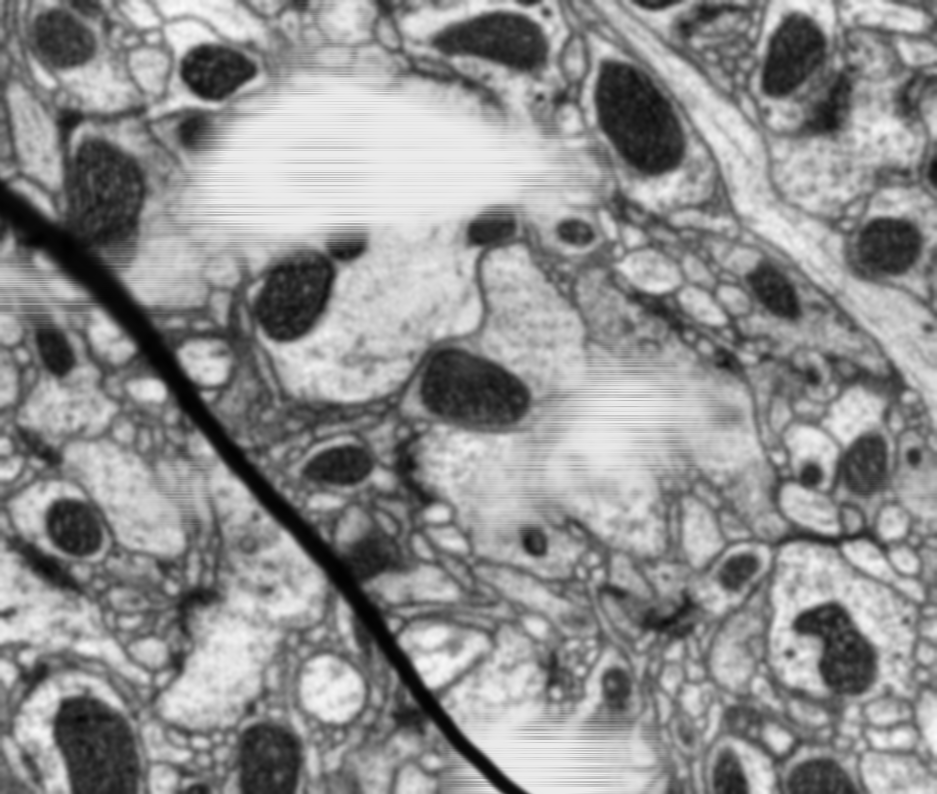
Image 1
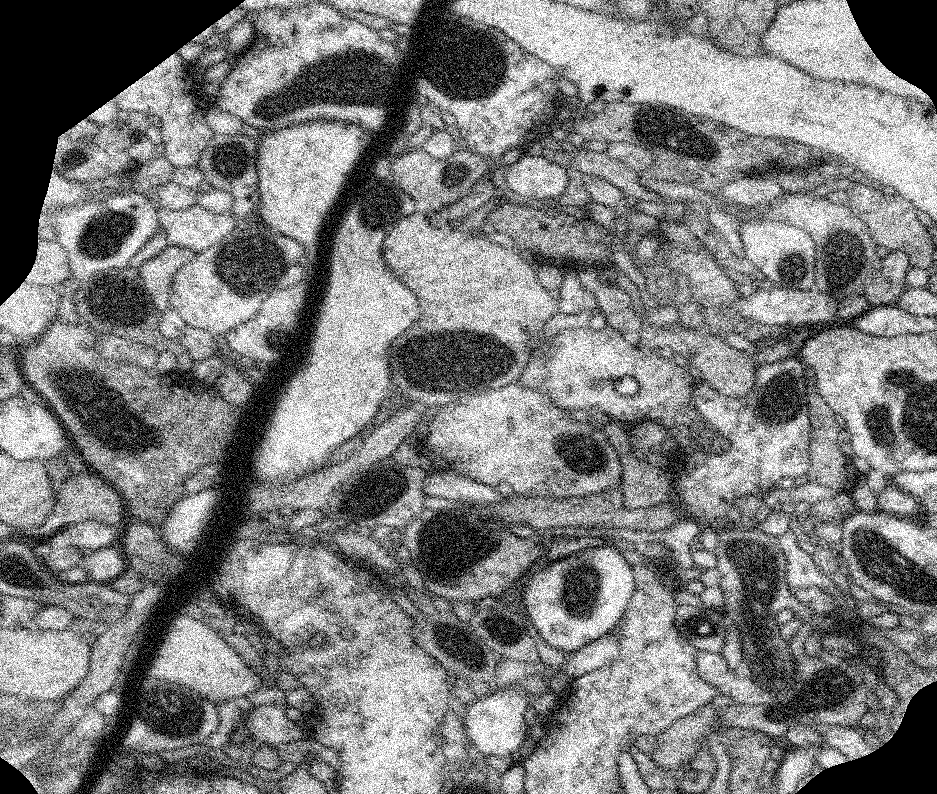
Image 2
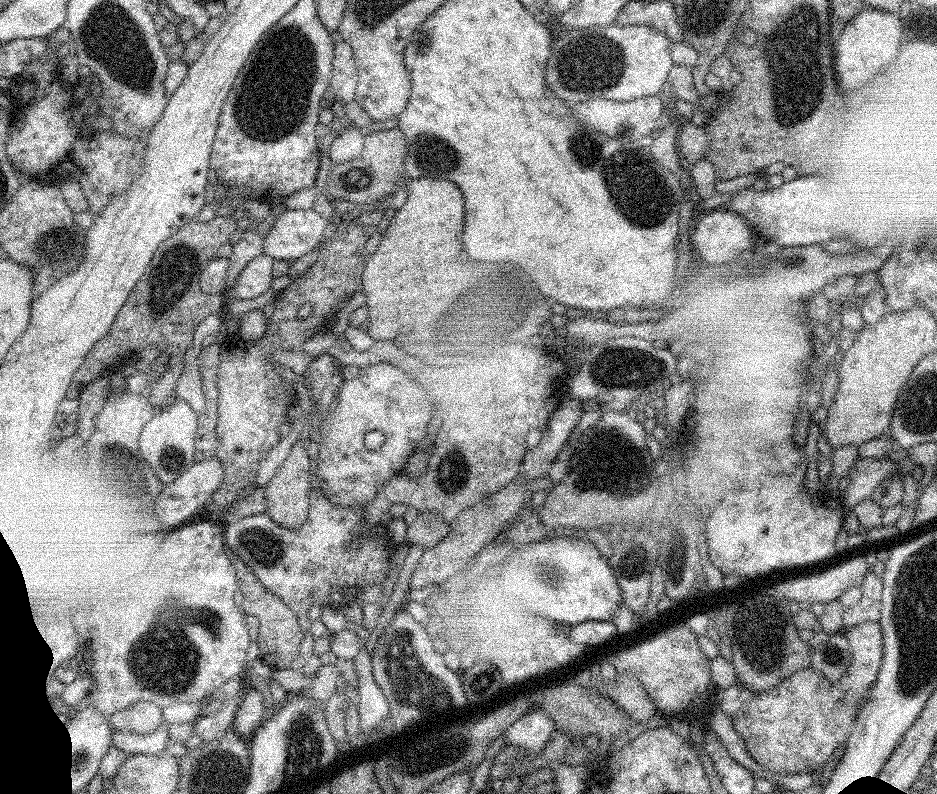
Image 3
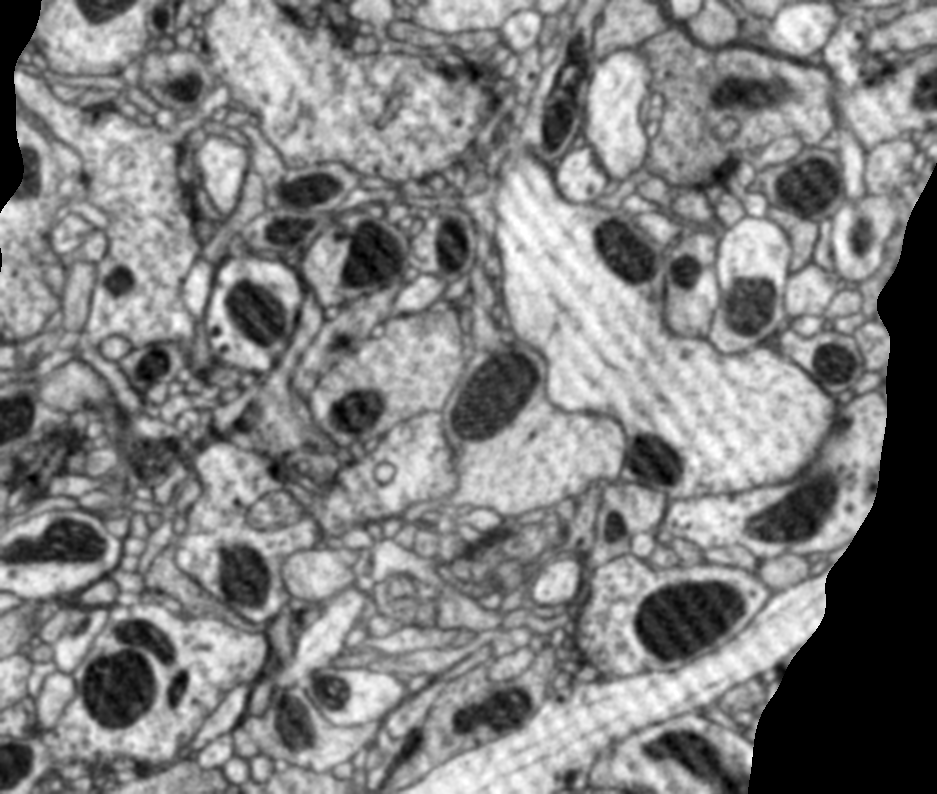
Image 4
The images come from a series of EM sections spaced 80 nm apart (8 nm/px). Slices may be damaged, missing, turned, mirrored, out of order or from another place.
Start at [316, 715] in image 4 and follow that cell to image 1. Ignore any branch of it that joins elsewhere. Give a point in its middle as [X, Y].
[857, 419]

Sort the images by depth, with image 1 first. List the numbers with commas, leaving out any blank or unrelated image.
1, 3, 2, 4

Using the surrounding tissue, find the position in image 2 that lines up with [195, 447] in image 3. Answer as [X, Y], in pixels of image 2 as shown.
[769, 277]

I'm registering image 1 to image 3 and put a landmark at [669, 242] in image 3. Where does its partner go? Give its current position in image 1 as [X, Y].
[271, 354]

